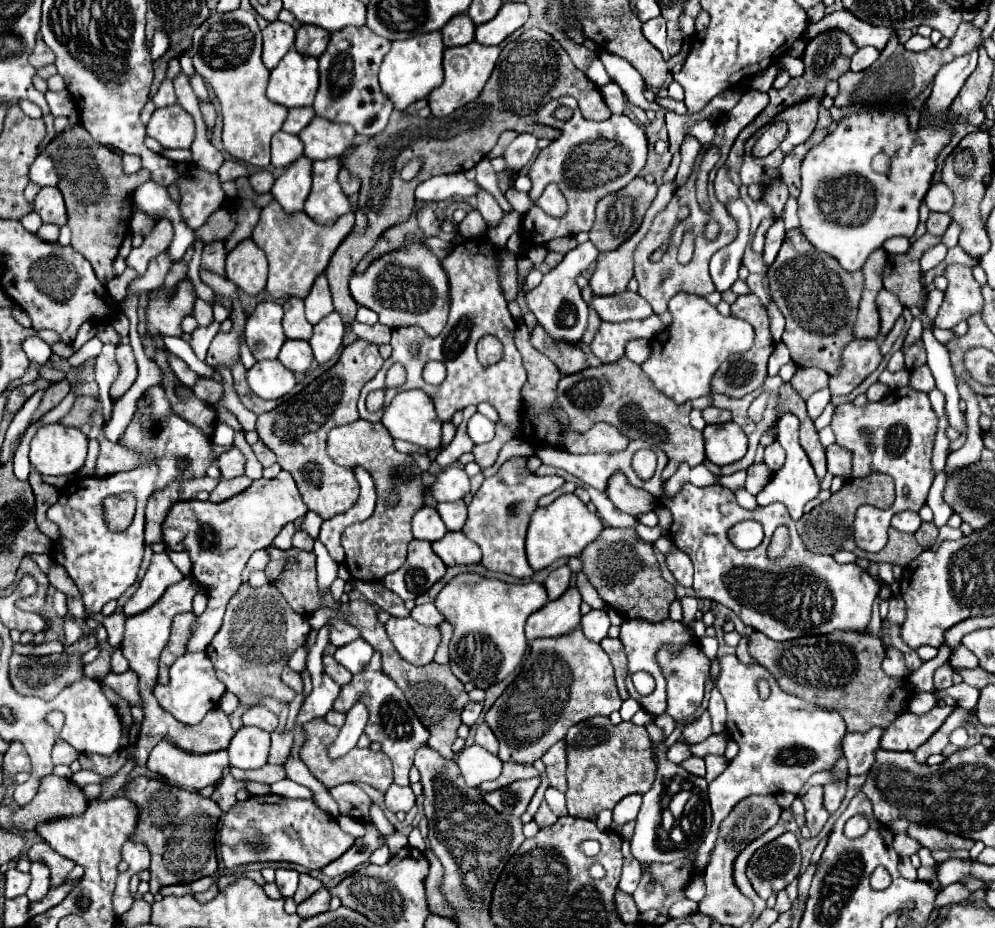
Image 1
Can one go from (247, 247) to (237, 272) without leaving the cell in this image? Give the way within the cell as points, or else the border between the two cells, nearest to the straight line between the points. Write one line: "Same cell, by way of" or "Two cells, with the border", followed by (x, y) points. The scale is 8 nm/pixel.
Same cell, by way of (246, 260)

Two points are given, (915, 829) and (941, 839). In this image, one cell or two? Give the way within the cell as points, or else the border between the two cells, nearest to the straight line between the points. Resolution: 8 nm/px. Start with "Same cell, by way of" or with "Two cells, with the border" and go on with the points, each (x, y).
Same cell, by way of (928, 835)

